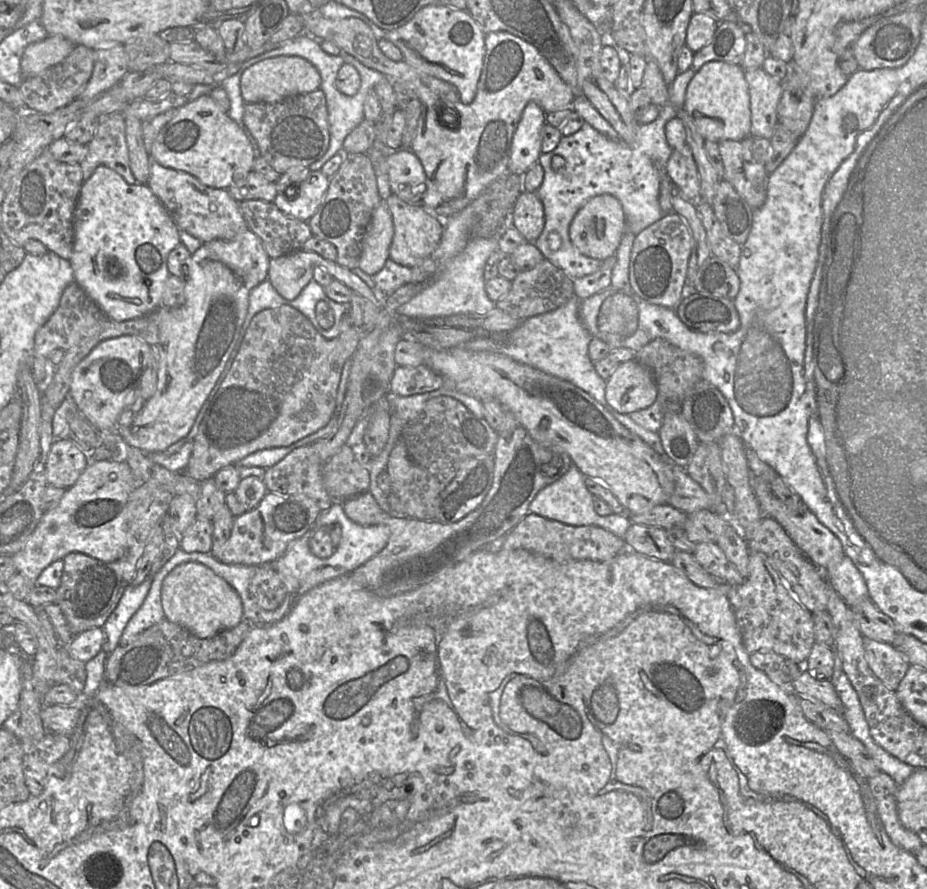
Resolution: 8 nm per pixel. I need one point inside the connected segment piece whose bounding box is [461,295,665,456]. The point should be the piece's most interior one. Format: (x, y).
(557, 343)

